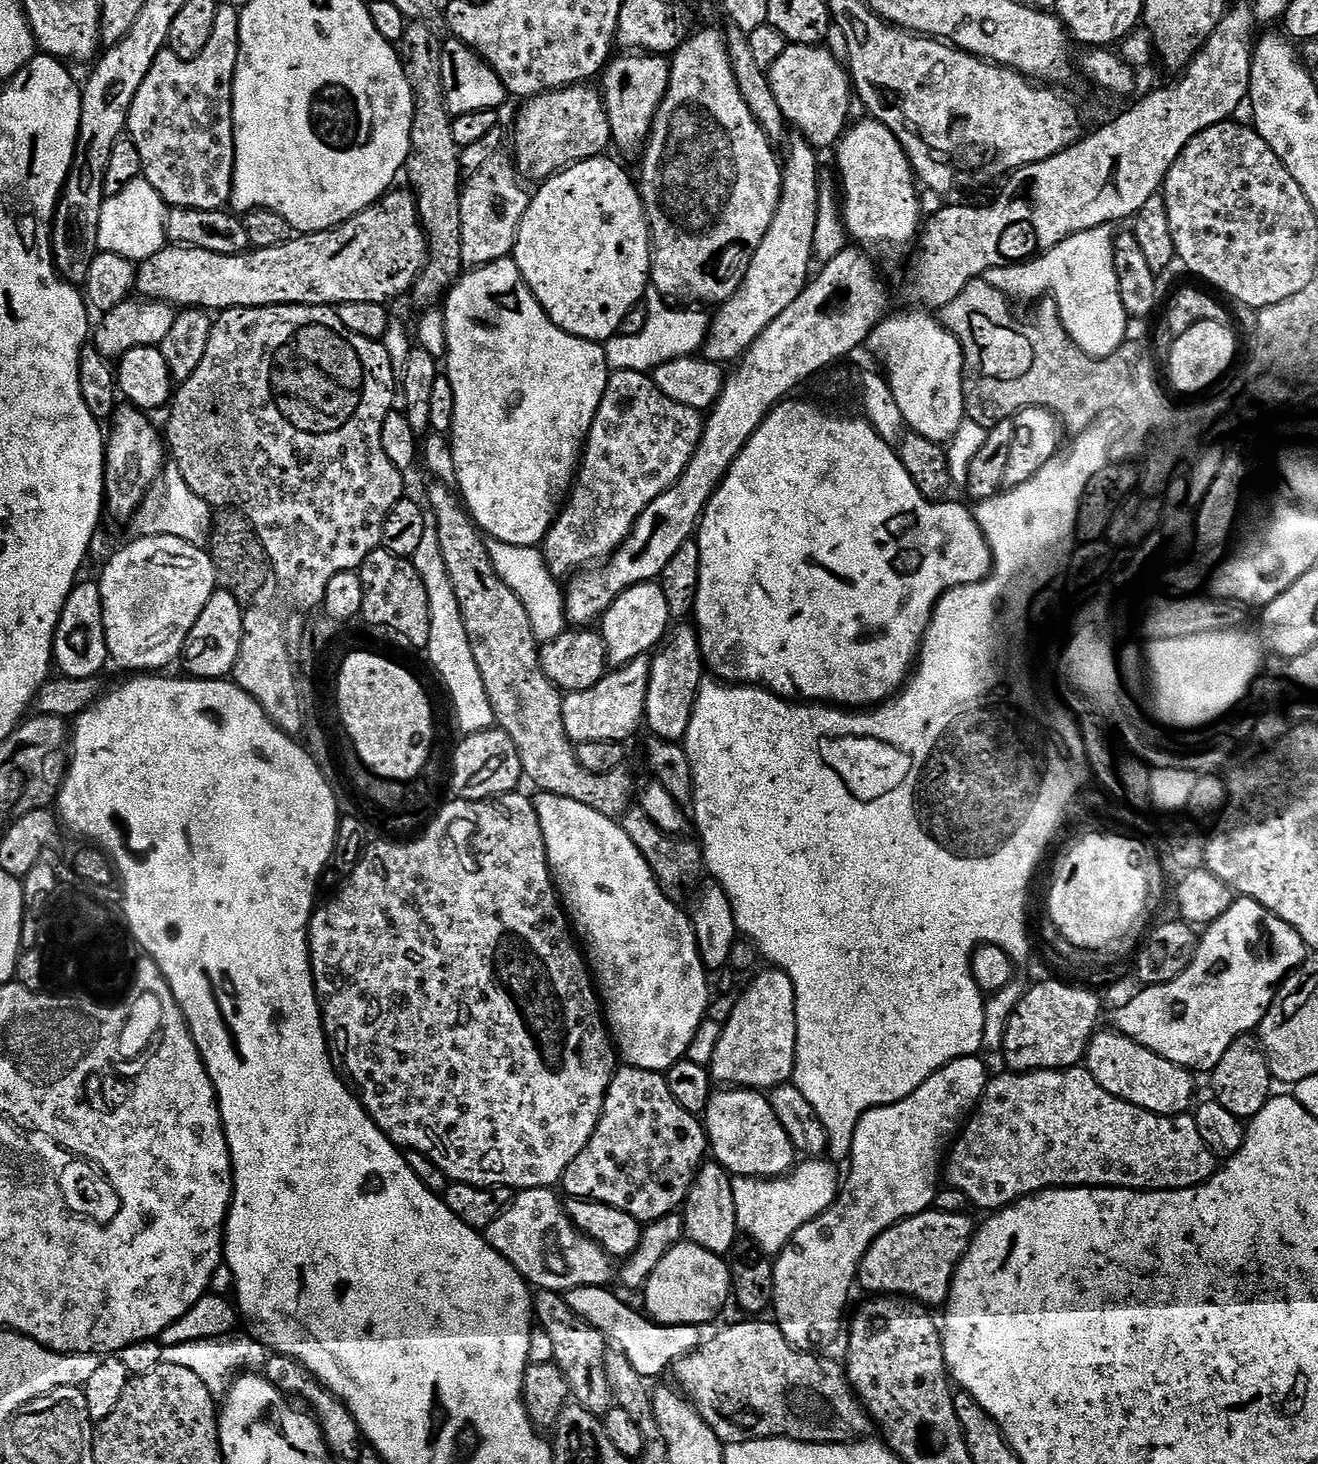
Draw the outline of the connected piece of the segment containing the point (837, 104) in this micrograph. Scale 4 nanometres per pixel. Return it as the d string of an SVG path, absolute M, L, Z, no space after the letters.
M789 44L782 58L766 69L768 88L776 108L796 127L800 134L812 132L836 132L840 134L849 127L848 115L854 104L854 89L851 75L845 65L830 49L815 44L802 46Z

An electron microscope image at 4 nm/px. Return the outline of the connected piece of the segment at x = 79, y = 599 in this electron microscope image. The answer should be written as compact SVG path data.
M96 582L84 583L77 583L72 589L56 627L56 640L52 644L52 654L60 676L90 678L101 675L105 671L103 668L109 667L110 664L100 586Z

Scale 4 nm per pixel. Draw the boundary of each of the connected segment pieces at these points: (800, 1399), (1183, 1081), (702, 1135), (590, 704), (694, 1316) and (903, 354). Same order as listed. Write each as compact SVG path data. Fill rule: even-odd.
M748 1318L745 1324L732 1324L712 1341L700 1347L685 1360L672 1365L675 1387L691 1400L696 1412L714 1430L720 1443L749 1444L751 1440L797 1440L800 1444L855 1444L863 1441L874 1425L852 1391L843 1367L832 1360L819 1360L808 1352L799 1352L791 1340L782 1338L782 1330L764 1318Z
M1097 1031L1088 1043L1086 1071L1114 1098L1129 1104L1141 1112L1152 1112L1155 1116L1175 1118L1183 1116L1192 1104L1196 1092L1193 1073L1187 1068L1171 1064L1166 1058L1154 1054L1146 1046L1134 1042L1119 1031Z
M624 1066L613 1075L600 1121L590 1142L582 1154L566 1166L563 1195L574 1200L593 1200L612 1206L641 1222L661 1220L683 1209L688 1191L696 1183L696 1175L700 1173L709 1152L708 1133L704 1131L703 1123L674 1102L667 1075Z
M648 656L634 658L625 668L609 671L608 675L590 690L570 692L562 702L562 722L573 744L624 744L644 724L646 690L650 686L651 659Z
M681 1242L676 1244L658 1262L654 1274L650 1274L648 1283L642 1289L644 1295L643 1311L657 1324L686 1324L691 1326L705 1326L724 1308L724 1303L729 1303L732 1291L732 1273L727 1259L715 1256L708 1250L702 1250L697 1244L691 1242Z
M931 311L900 312L897 316L885 315L870 337L870 345L876 351L878 359L884 363L883 375L890 390L894 390L894 398L898 402L898 410L902 410L905 425L911 431L922 434L922 438L930 438L934 443L943 445L951 441L952 435L960 429L966 419L964 406L964 351L960 339L949 332Z

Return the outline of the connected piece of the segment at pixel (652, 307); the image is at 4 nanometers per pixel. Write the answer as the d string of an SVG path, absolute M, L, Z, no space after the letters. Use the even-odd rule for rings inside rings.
M655 290L644 293L642 301L648 309L646 326L642 326L642 334L612 336L603 345L608 359L608 367L612 372L651 373L658 366L683 356L696 356L699 348L708 343L710 316L704 312L683 312L683 307L669 306L664 297ZM668 307L668 308L667 308Z

